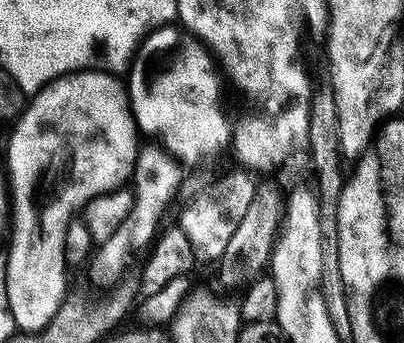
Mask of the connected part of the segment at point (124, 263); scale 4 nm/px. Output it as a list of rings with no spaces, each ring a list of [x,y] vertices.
[[[141,149],[136,155],[136,165],[132,167],[130,179],[132,192],[130,216],[126,216],[126,220],[118,224],[110,240],[99,243],[95,247],[96,255],[88,266],[88,278],[96,286],[115,287],[125,277],[123,274],[131,268],[132,261],[153,245],[162,230],[160,221],[163,220],[168,205],[175,200],[176,193],[180,190],[180,181],[184,178],[183,172],[185,173],[181,163],[161,149],[155,149]]]

